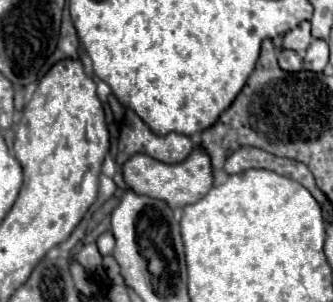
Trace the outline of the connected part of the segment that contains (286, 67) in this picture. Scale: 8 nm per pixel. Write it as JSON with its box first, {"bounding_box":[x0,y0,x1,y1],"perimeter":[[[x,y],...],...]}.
{"bounding_box":[279,49,303,71],"perimeter":[[[283,49],[283,51],[279,53],[279,67],[281,67],[283,71],[301,71],[303,61],[301,61],[301,57],[299,57],[295,51]]]}

